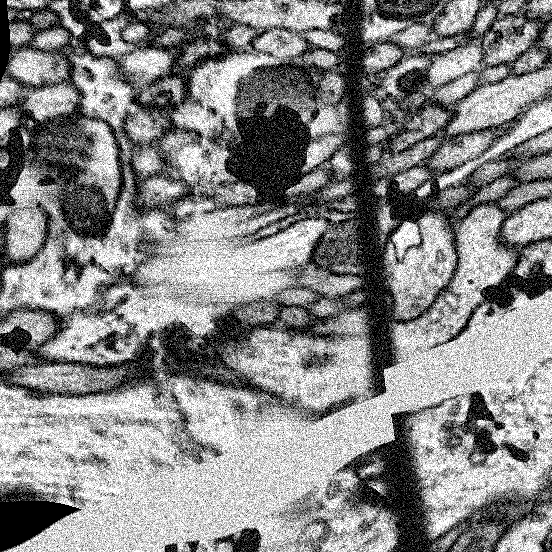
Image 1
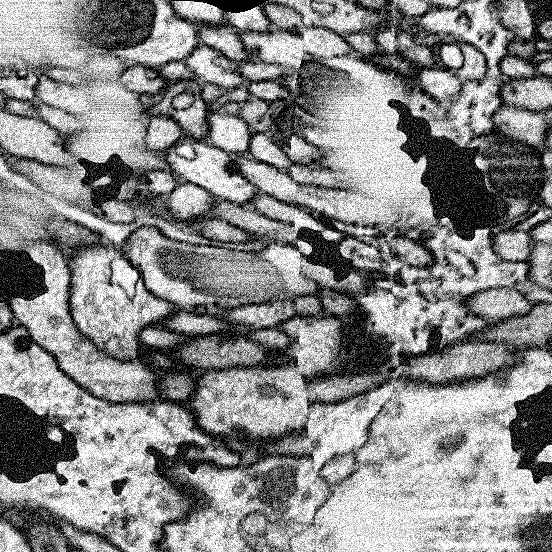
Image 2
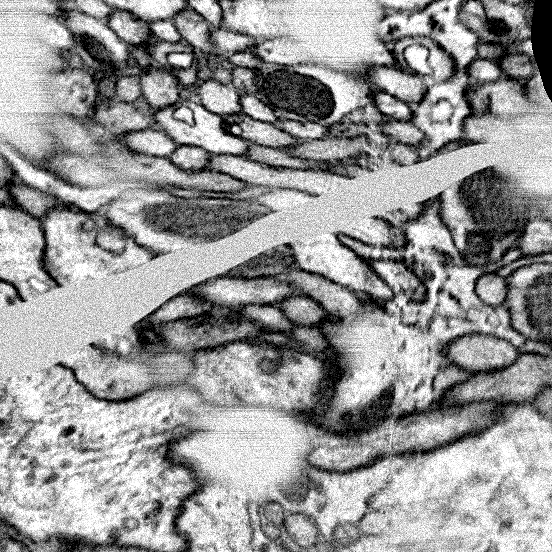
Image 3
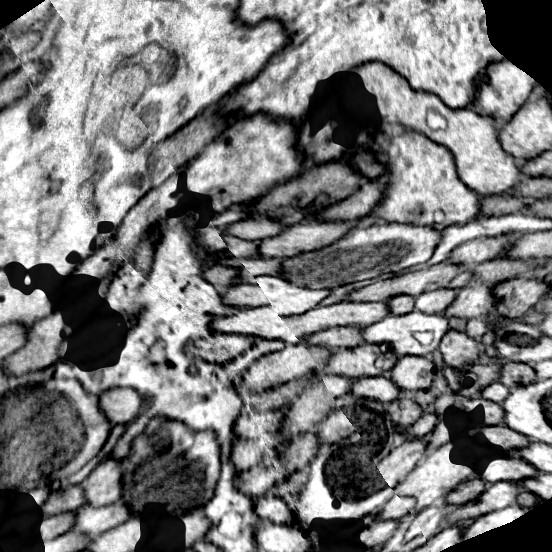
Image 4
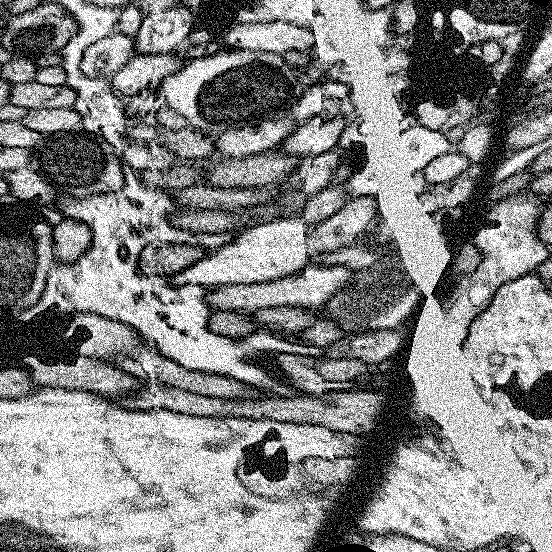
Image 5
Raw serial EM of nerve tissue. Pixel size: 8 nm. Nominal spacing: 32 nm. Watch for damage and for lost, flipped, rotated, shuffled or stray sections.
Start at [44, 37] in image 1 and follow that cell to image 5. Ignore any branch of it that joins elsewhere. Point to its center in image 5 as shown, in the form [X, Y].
[55, 77]

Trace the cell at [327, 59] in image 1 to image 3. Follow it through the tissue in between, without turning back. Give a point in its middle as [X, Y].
[240, 60]

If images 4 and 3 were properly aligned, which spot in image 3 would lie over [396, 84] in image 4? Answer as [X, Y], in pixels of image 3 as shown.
[88, 378]

